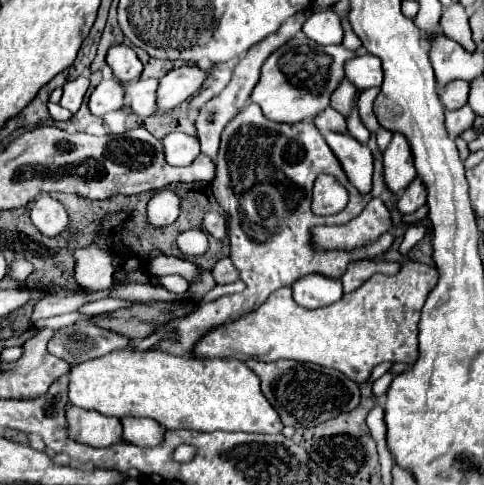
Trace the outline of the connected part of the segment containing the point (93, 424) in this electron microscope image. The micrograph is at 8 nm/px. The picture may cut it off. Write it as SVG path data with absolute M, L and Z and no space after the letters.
M69 406L67 410L69 436L91 446L111 446L121 438L121 422L115 416L97 414L95 410L81 410Z

